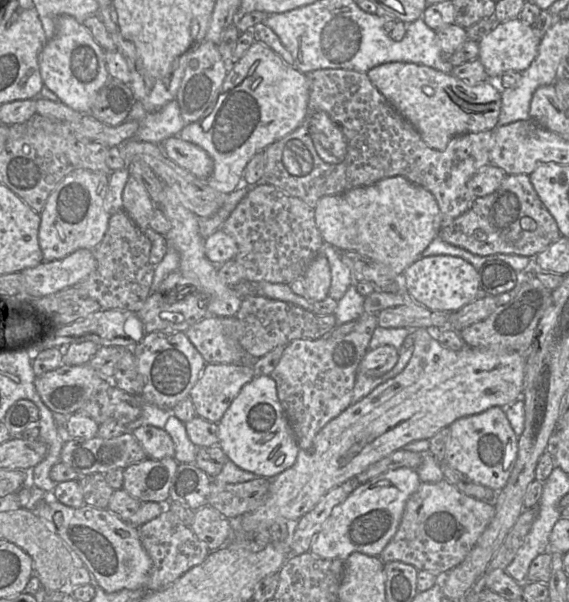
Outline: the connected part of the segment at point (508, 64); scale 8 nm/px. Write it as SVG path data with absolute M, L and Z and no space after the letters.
M520 18L497 22L488 34L478 41L478 59L489 79L499 80L508 71L526 70L537 56L540 41L541 38L535 34L533 26L525 24Z

